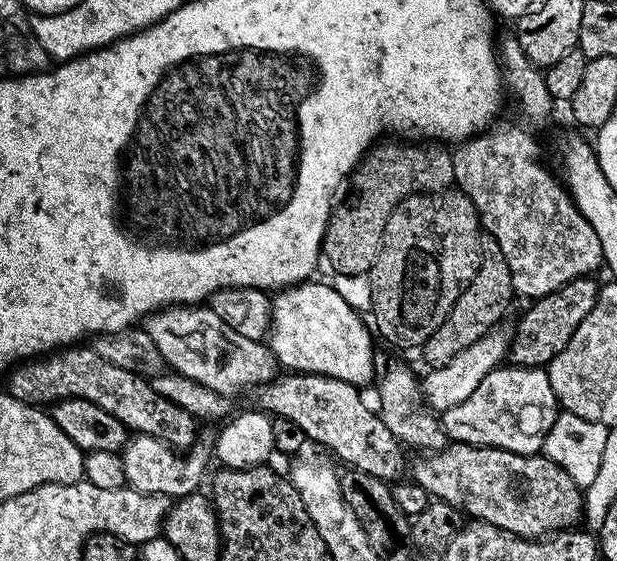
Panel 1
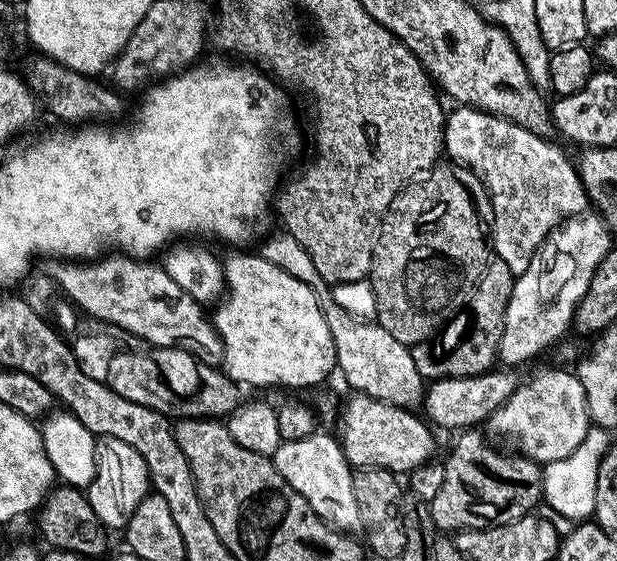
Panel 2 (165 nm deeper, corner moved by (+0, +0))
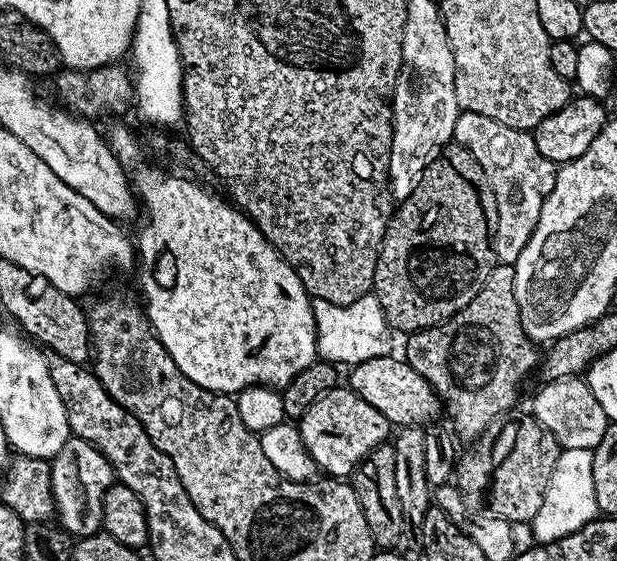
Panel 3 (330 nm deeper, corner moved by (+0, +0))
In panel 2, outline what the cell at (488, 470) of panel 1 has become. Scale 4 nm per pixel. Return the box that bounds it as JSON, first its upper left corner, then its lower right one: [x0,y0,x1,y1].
[339,394,436,474]

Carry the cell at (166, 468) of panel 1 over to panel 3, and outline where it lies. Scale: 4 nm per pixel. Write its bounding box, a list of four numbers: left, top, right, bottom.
[50,436,114,538]

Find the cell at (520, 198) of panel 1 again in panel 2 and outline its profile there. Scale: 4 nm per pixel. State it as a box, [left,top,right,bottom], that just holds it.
[444,106,589,275]

